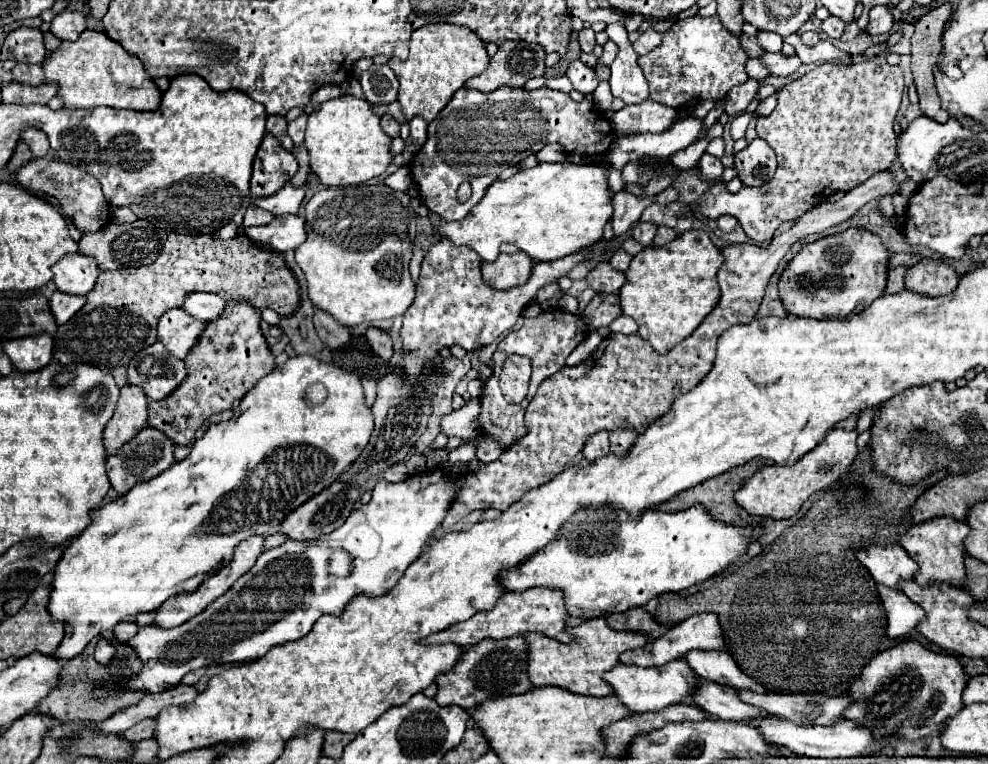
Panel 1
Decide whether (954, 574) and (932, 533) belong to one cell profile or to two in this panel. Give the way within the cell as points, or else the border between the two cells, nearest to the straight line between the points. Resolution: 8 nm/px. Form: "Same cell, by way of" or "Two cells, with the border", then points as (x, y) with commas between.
Same cell, by way of (940, 554)

